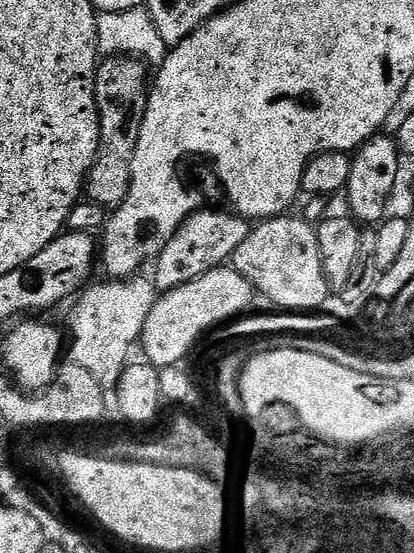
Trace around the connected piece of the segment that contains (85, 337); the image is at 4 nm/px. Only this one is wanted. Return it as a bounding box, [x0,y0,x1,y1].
[68,275,158,391]

